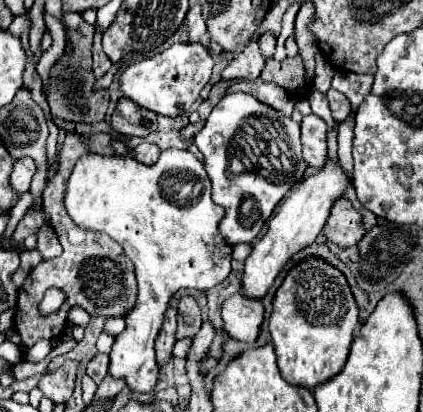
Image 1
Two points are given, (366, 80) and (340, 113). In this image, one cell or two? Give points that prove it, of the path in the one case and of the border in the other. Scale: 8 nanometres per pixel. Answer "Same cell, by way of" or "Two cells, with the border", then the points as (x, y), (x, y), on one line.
Two cells, with the border (331, 88), (337, 89), (338, 91), (340, 91), (340, 93), (343, 93), (348, 98), (348, 101), (350, 102), (351, 114)

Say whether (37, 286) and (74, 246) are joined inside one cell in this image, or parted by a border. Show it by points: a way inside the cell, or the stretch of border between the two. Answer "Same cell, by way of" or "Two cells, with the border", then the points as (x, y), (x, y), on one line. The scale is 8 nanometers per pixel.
Same cell, by way of (62, 273)

